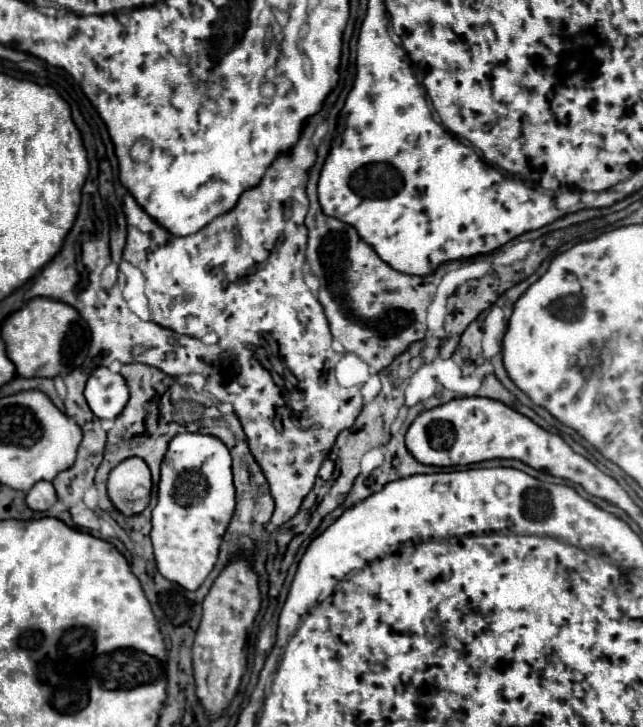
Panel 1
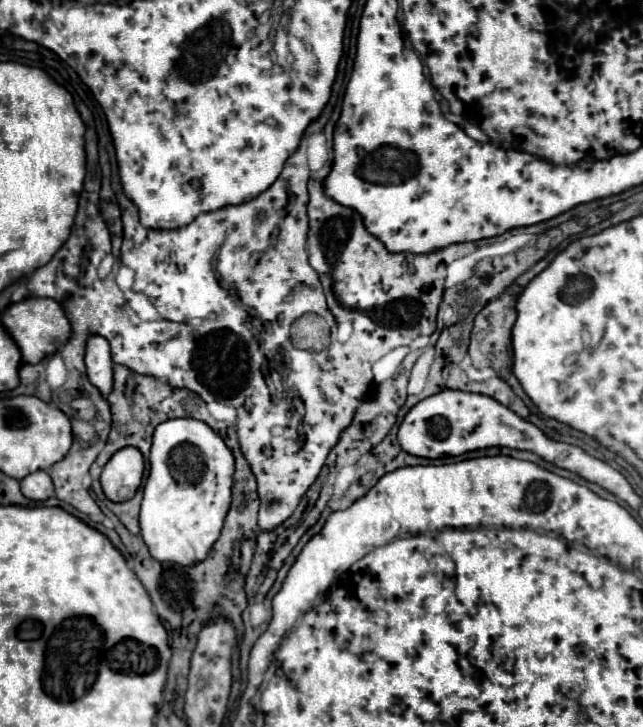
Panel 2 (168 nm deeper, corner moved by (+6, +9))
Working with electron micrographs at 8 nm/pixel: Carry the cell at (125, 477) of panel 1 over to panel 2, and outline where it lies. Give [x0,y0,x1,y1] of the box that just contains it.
[101,447,143,503]

